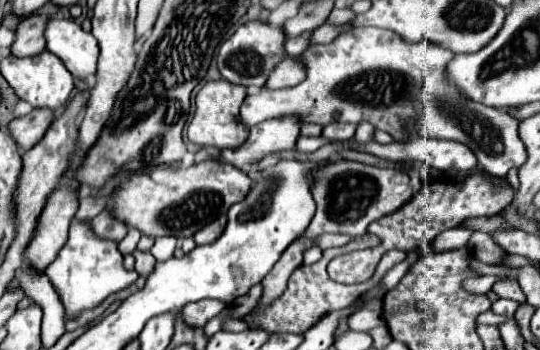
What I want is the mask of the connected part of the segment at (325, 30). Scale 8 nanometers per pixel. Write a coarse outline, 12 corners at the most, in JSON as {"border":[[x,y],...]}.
{"border":[[322,24],[312,32],[310,44],[328,44],[350,24],[334,28]]}

